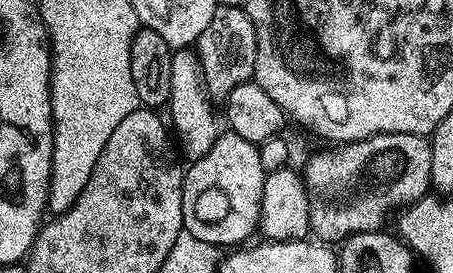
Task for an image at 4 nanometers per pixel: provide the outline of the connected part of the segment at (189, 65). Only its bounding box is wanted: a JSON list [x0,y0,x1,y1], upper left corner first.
[167,48,221,163]

